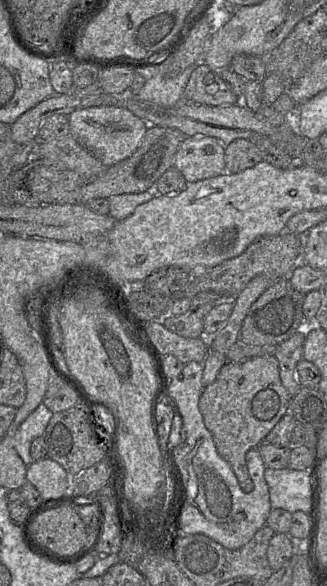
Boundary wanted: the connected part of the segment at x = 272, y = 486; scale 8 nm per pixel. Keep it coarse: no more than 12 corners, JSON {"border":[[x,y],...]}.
{"border":[[266,468],[272,509],[307,512],[307,470]]}

